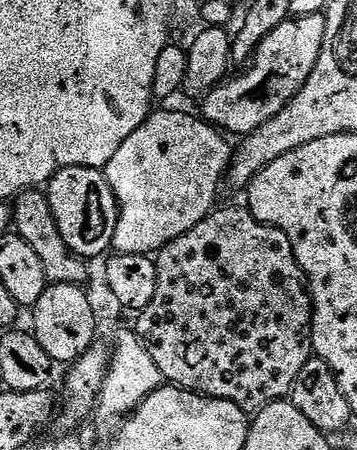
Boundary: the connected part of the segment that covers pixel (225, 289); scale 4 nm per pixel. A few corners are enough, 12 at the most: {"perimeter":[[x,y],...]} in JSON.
{"perimeter":[[214,209],[155,255],[166,383],[256,412],[314,357],[279,228]]}

